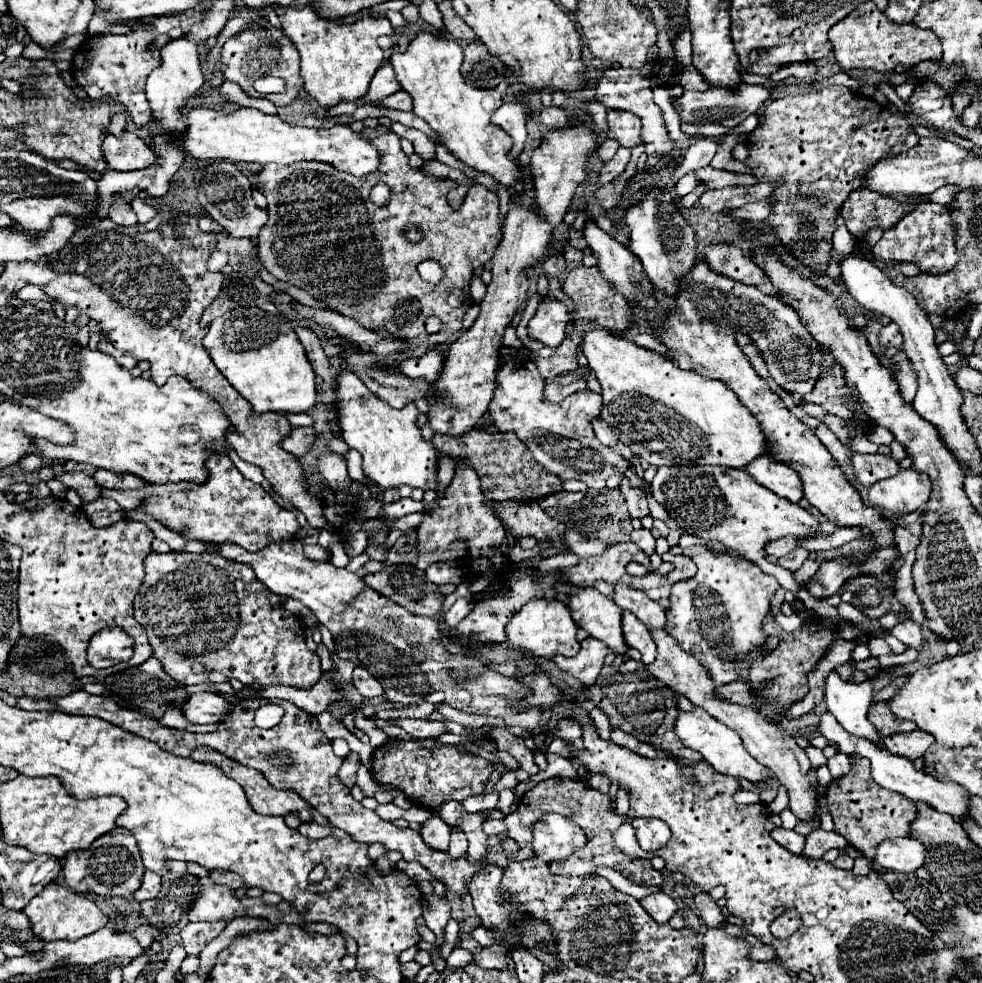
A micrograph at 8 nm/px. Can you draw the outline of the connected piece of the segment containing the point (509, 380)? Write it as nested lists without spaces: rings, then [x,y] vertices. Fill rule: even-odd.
[[[508,361],[496,369],[496,389],[488,407],[494,427],[500,433],[514,433],[534,455],[534,459],[552,475],[566,479],[580,479],[588,489],[604,489],[606,479],[616,471],[626,471],[628,463],[604,447],[592,429],[592,419],[600,417],[602,395],[590,389],[576,391],[554,405],[542,401],[540,373],[534,361]]]

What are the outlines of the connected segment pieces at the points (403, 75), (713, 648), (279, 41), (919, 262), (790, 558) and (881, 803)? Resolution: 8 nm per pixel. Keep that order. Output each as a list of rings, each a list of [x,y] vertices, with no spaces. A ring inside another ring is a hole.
[[[418,31],[406,51],[394,51],[390,63],[396,71],[396,79],[404,91],[414,99],[414,113],[428,121],[450,153],[476,171],[490,173],[498,183],[514,187],[522,193],[518,161],[508,159],[506,153],[512,147],[512,139],[506,131],[492,125],[490,117],[502,103],[502,95],[496,89],[476,89],[462,77],[462,47],[458,41],[428,31]]]
[[[694,545],[684,549],[684,555],[692,557],[698,573],[692,579],[674,583],[670,595],[668,633],[678,645],[694,655],[710,679],[716,685],[744,679],[750,663],[744,663],[744,655],[754,647],[768,641],[762,633],[762,621],[770,611],[770,599],[778,591],[778,581],[762,573],[746,559],[734,559],[728,553],[714,553],[706,545]]]
[[[254,9],[250,11],[252,13],[248,13],[250,17],[248,21],[244,17],[234,17],[228,21],[226,29],[218,35],[220,39],[218,47],[222,47],[220,53],[210,51],[206,57],[206,65],[210,71],[222,71],[226,81],[240,85],[244,93],[250,97],[268,97],[276,107],[290,105],[302,89],[300,75],[298,75],[298,63],[300,63],[298,51],[296,47],[292,47],[292,41],[284,35],[282,27],[274,27],[260,11],[254,11]],[[264,75],[276,75],[276,77],[286,79],[286,93],[284,95],[258,95],[252,83]]]
[[[922,203],[916,211],[900,219],[900,223],[896,223],[892,229],[884,231],[882,239],[872,247],[872,253],[883,263],[911,262],[926,273],[948,273],[958,263],[956,231],[950,209],[938,203]]]
[[[796,547],[794,551],[790,551],[788,555],[784,555],[782,559],[778,559],[778,565],[782,565],[788,571],[796,571],[802,567],[802,563],[808,559],[808,551],[804,547]]]
[[[856,757],[854,765],[848,775],[834,779],[826,787],[826,803],[828,811],[834,819],[836,831],[848,839],[852,847],[862,851],[868,859],[872,859],[872,851],[876,849],[876,843],[884,839],[894,837],[906,837],[910,831],[910,823],[916,817],[916,803],[910,799],[904,799],[904,795],[888,791],[876,783],[872,783],[870,777],[870,763],[864,757]]]

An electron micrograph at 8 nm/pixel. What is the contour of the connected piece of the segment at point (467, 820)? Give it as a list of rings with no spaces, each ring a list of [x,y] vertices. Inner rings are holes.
[[[462,813],[460,821],[458,821],[458,829],[464,831],[464,835],[470,841],[468,847],[468,859],[480,859],[480,855],[484,855],[486,847],[486,833],[482,831],[482,821],[484,821],[484,813]]]

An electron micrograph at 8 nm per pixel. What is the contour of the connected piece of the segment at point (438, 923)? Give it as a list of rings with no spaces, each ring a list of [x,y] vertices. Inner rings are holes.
[[[428,895],[424,901],[424,921],[426,925],[436,933],[436,945],[444,943],[444,927],[450,919],[450,905],[446,899],[440,899],[436,895]]]

